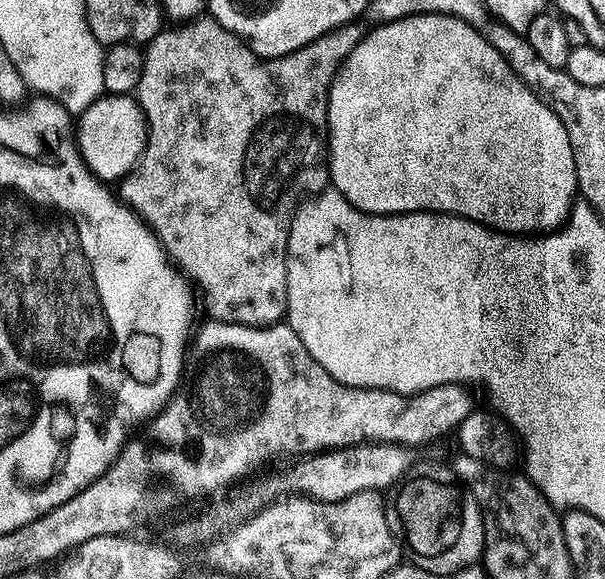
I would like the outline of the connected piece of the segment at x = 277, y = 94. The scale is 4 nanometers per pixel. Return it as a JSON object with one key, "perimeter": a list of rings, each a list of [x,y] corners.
{"perimeter":[[[199,16],[191,18],[187,21],[177,24],[167,25],[165,28],[159,30],[158,34],[152,41],[145,43],[144,46],[144,73],[140,76],[140,84],[136,91],[136,97],[138,100],[138,106],[144,112],[146,118],[168,118],[164,122],[170,122],[170,124],[186,124],[186,126],[204,126],[204,144],[206,150],[204,150],[204,156],[202,156],[202,164],[200,164],[200,170],[198,174],[194,174],[194,180],[192,180],[192,192],[194,192],[194,198],[196,194],[202,194],[202,192],[214,192],[214,202],[222,204],[224,206],[224,218],[220,218],[220,230],[216,234],[216,244],[214,244],[214,252],[210,258],[194,258],[194,268],[190,268],[194,272],[192,280],[200,280],[200,284],[197,289],[202,293],[202,300],[200,296],[200,302],[206,305],[206,310],[211,319],[216,322],[234,322],[237,326],[272,326],[281,323],[286,317],[286,249],[288,248],[288,236],[290,235],[290,229],[292,228],[292,222],[294,220],[294,214],[297,213],[299,207],[302,206],[307,200],[314,198],[315,195],[321,194],[323,190],[327,189],[331,185],[330,181],[330,167],[328,165],[328,100],[330,99],[330,89],[334,83],[334,78],[338,75],[338,69],[344,64],[344,60],[348,60],[348,56],[352,56],[352,48],[356,48],[356,44],[360,44],[360,40],[365,36],[368,29],[367,23],[362,20],[355,20],[352,22],[346,22],[343,26],[337,26],[335,30],[329,30],[324,36],[320,36],[316,40],[312,40],[308,44],[304,44],[304,48],[296,48],[296,52],[288,52],[284,56],[279,58],[261,58],[253,48],[246,45],[242,39],[237,38],[232,32],[228,32],[228,28],[221,26],[215,18],[209,16]]]}

